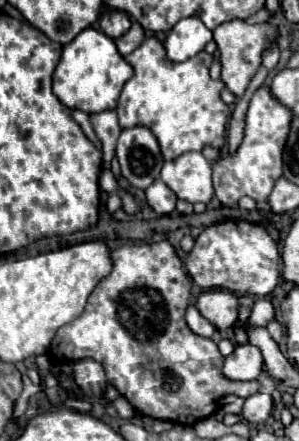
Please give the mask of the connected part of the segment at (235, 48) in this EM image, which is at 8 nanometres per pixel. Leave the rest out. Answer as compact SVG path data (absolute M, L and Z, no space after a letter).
M234 19L234 21L222 23L220 27L214 29L214 41L218 45L220 61L222 61L222 81L226 83L230 93L234 93L236 97L244 95L250 79L262 65L262 53L266 49L274 47L278 43L278 37L280 37L278 27L268 21L252 25L252 23L246 23L244 19Z

